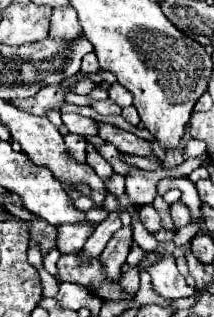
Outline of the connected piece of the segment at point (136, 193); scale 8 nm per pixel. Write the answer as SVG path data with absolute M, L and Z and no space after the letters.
M135 168L135 172L129 172L129 176L125 176L125 188L127 194L131 198L131 202L135 206L143 206L143 204L151 204L157 196L157 174L167 174L165 168L159 170L139 170Z

